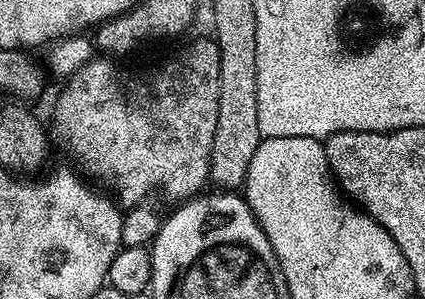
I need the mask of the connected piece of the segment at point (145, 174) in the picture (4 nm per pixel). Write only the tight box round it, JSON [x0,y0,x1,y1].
[55,41,221,206]

